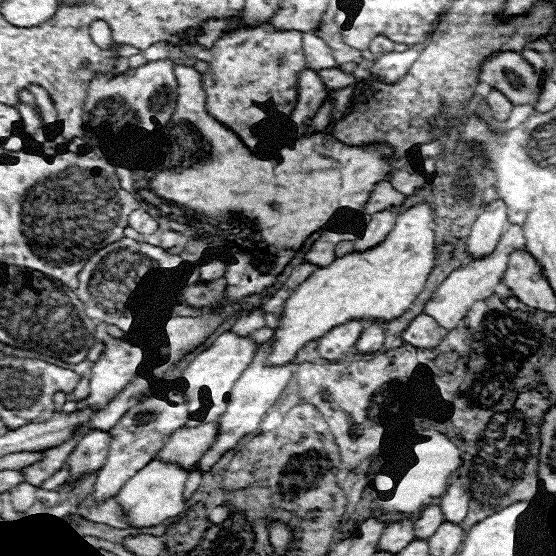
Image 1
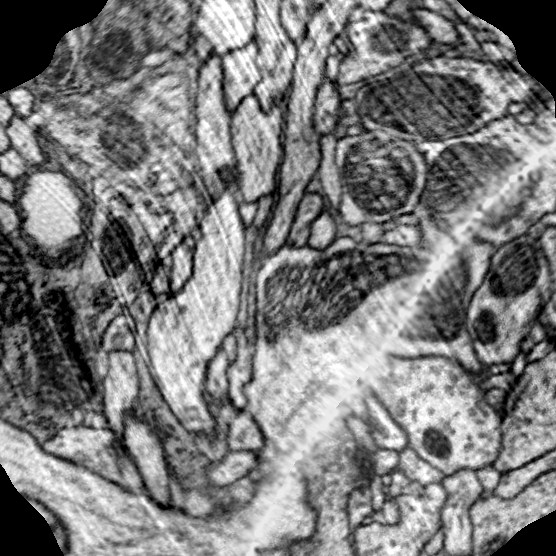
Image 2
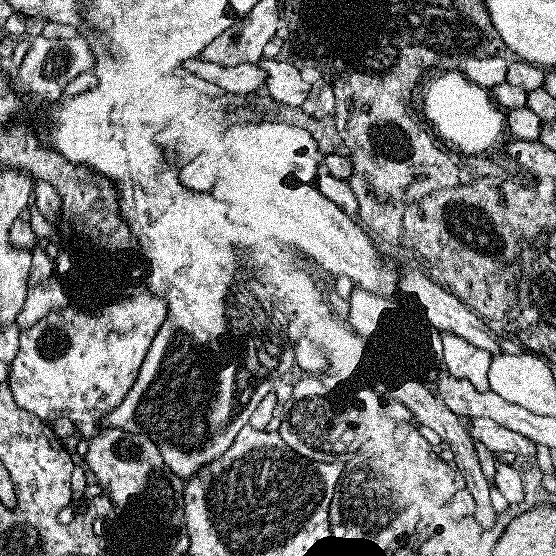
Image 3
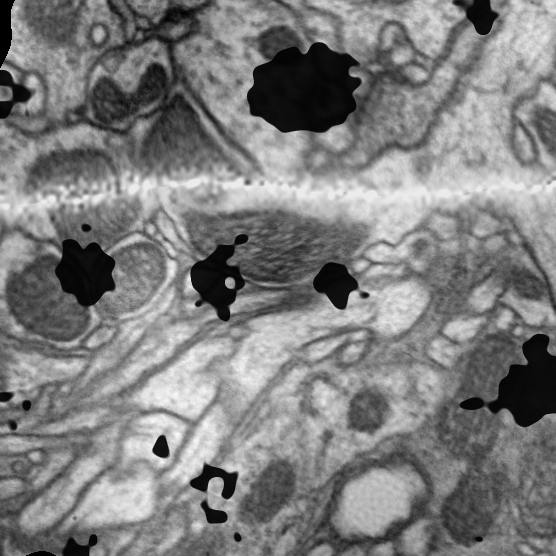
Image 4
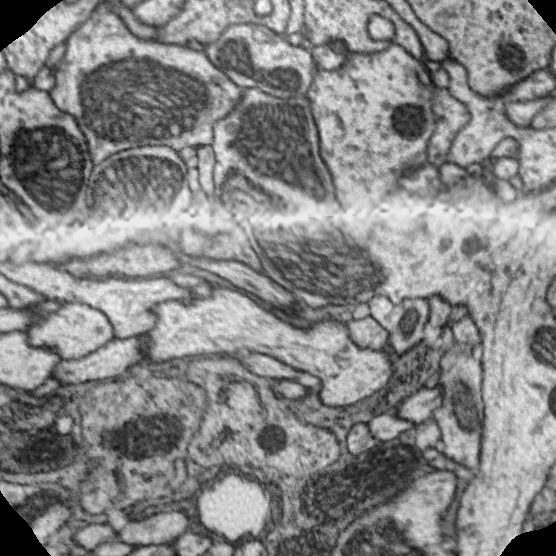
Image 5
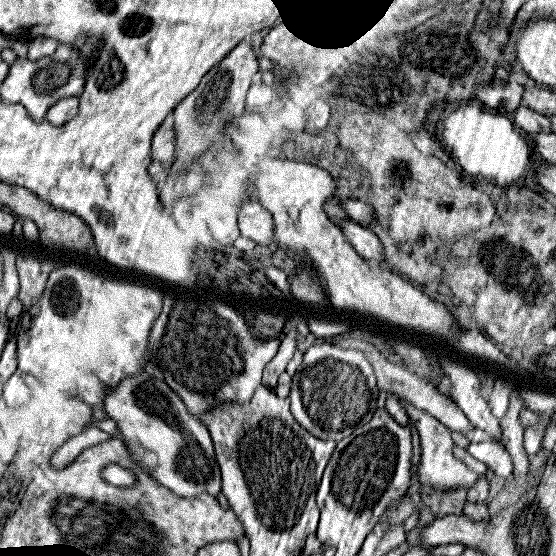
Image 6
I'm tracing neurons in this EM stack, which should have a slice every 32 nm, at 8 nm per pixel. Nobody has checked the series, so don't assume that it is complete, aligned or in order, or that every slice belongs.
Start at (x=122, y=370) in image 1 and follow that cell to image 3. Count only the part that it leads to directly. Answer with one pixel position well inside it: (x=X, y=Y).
(x=397, y=411)

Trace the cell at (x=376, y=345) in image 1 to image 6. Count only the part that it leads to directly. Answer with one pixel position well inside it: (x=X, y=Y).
(x=363, y=213)

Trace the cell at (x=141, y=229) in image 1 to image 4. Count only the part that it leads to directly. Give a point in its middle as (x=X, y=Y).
(x=164, y=225)

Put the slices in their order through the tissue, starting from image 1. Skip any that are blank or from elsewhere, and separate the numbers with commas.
1, 2, 3, 4, 5, 6

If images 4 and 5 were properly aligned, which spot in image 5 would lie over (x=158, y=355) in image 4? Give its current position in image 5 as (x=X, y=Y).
(x=132, y=267)

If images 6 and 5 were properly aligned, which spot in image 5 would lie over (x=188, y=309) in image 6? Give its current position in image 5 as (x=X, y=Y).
(x=300, y=170)

